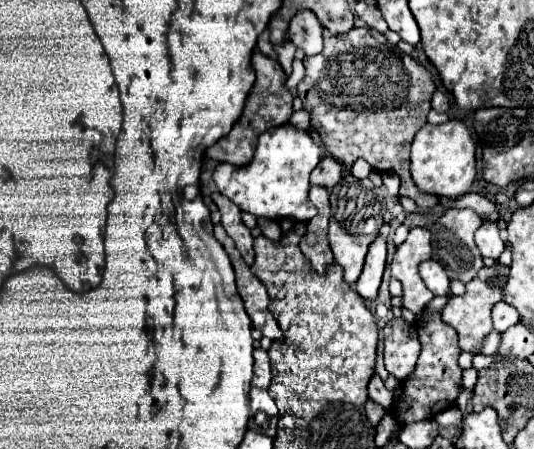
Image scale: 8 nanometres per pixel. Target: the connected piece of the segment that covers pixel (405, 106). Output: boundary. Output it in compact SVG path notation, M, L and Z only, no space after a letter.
M354 27L350 33L344 33L342 37L334 37L332 33L324 33L324 51L312 57L304 57L306 65L306 77L298 85L298 97L304 103L304 109L312 117L312 127L322 137L328 153L340 161L346 167L352 167L356 159L366 159L372 169L376 171L394 171L402 179L400 195L412 197L418 207L428 209L440 203L438 197L430 197L426 193L418 193L414 189L410 171L408 171L408 155L410 155L410 143L416 135L416 131L426 123L426 115L430 111L430 99L436 91L436 85L432 81L432 75L410 55L404 53L404 63L400 61L402 53L396 49L392 51L392 45L386 41L386 37L374 29L368 27Z

